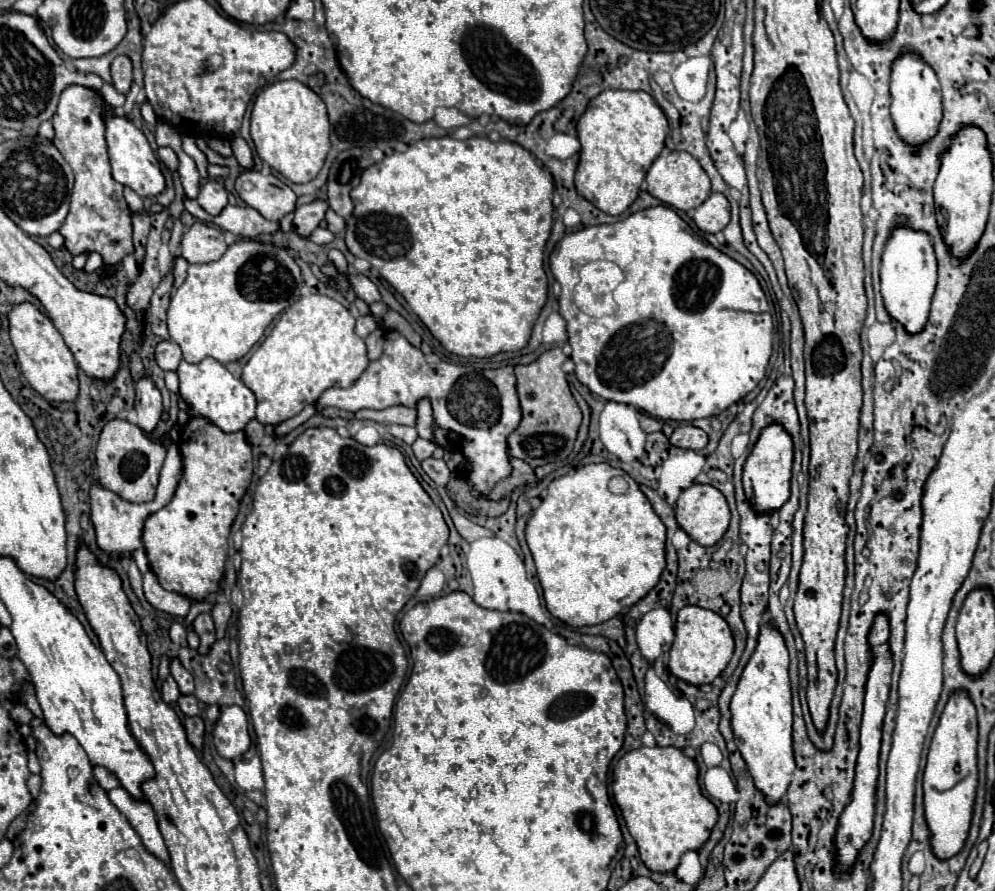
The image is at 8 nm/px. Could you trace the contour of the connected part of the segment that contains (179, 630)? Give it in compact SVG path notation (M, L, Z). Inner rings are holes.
M172 622L170 626L170 640L178 646L188 646L186 642L186 628L180 622Z

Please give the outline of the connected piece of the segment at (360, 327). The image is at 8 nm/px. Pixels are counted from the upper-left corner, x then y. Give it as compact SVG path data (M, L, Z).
M366 314L366 316L358 316L356 318L356 334L360 338L366 338L370 332L374 332L378 328L378 322L372 314Z

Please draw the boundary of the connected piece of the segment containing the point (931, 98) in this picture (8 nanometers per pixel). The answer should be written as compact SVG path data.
M904 54L892 66L890 94L892 94L890 114L900 140L912 148L918 148L924 142L932 140L942 118L942 92L934 70L928 64L924 64L916 54Z

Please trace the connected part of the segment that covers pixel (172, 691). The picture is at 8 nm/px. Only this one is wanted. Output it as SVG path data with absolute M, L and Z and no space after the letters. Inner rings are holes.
M168 676L168 678L162 682L162 700L168 702L168 704L174 704L174 702L178 702L178 698L180 698L180 690L178 690L174 678Z

